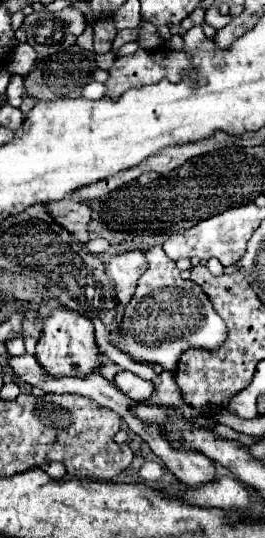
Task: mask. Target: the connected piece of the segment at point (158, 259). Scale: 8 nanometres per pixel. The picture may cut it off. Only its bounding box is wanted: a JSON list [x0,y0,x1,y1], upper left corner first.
[109,246,227,370]

